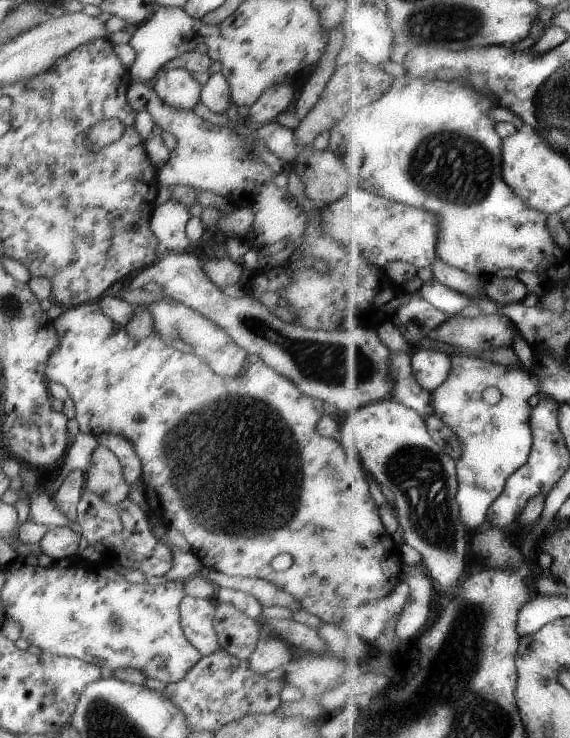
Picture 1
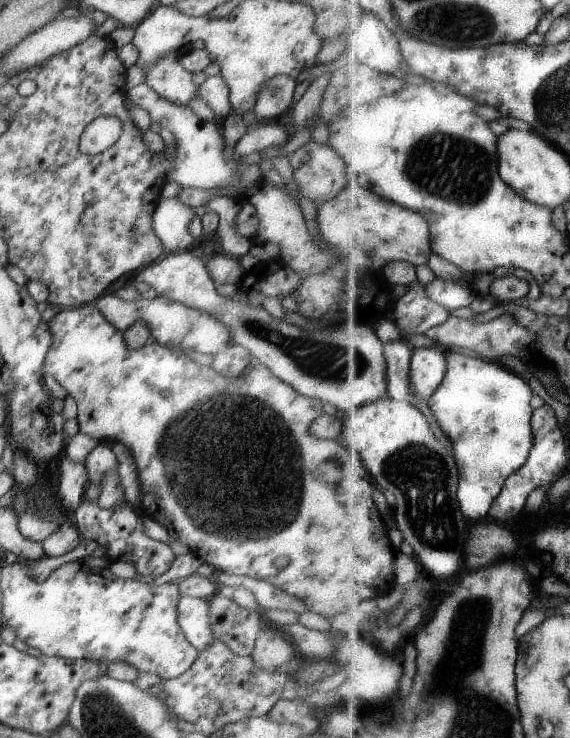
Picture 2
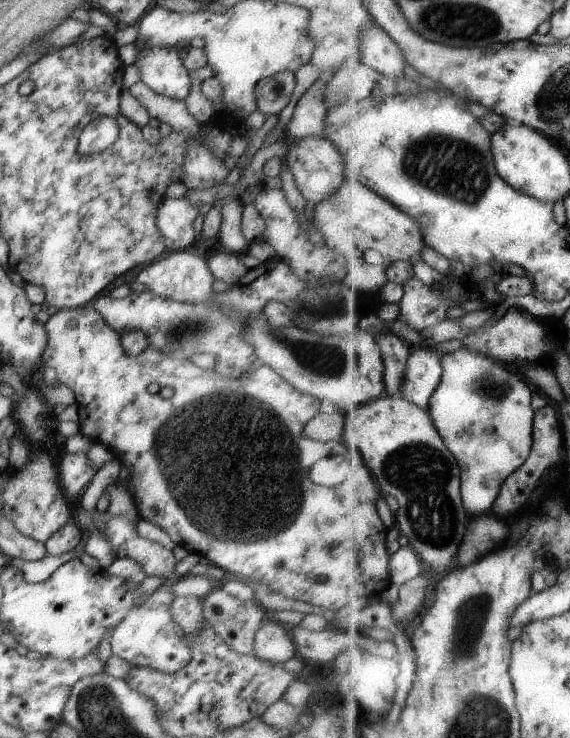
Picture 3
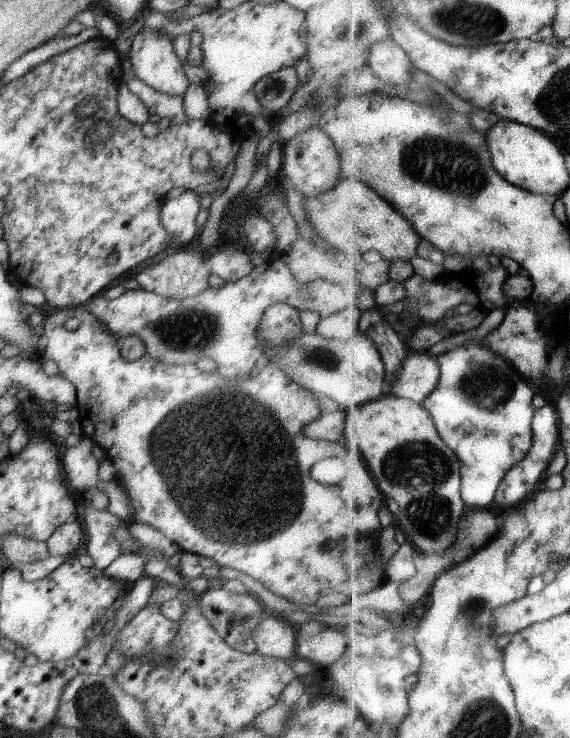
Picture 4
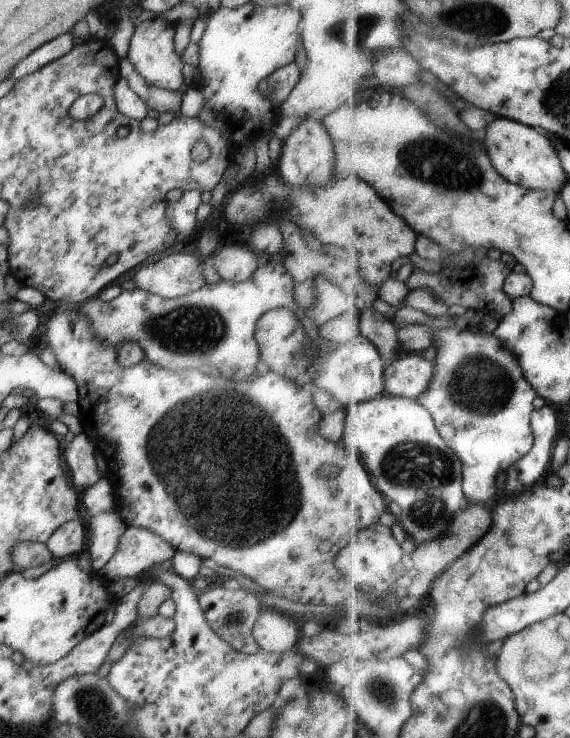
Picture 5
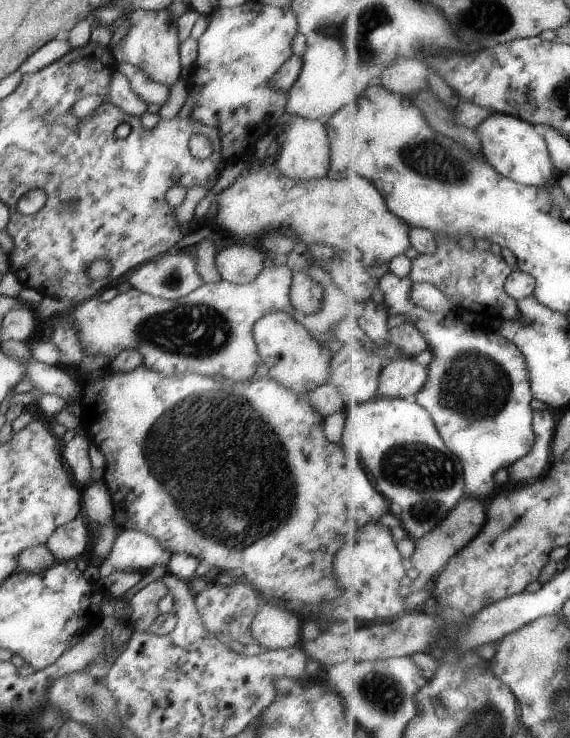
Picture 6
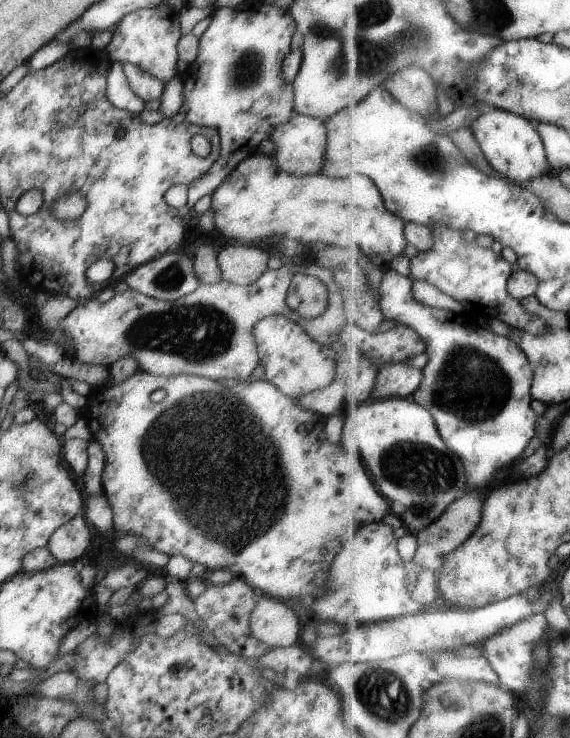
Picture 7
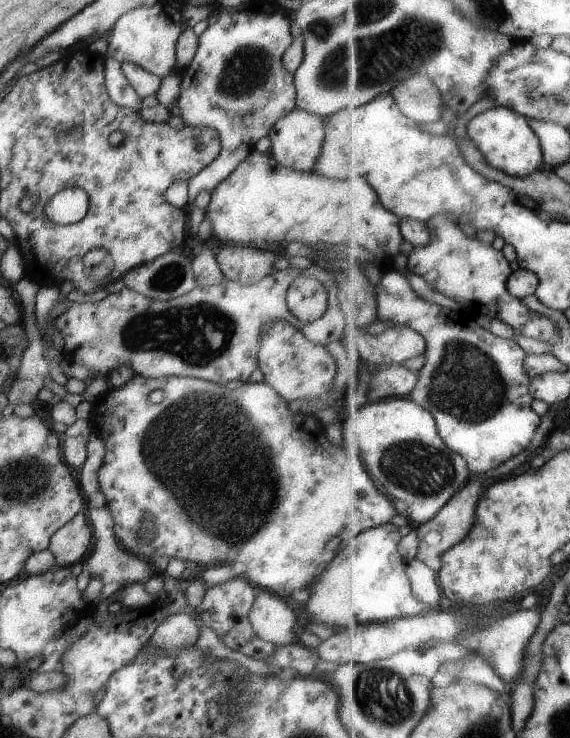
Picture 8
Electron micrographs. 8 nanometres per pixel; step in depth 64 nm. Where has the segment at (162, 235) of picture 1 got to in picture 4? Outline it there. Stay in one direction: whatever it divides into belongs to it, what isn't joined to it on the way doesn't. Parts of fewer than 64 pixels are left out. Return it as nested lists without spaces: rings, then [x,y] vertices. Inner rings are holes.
[[[183,190],[177,198],[166,198],[161,205],[161,224],[172,236],[171,244],[180,248],[196,236],[196,216],[200,209],[198,195],[199,191]]]

